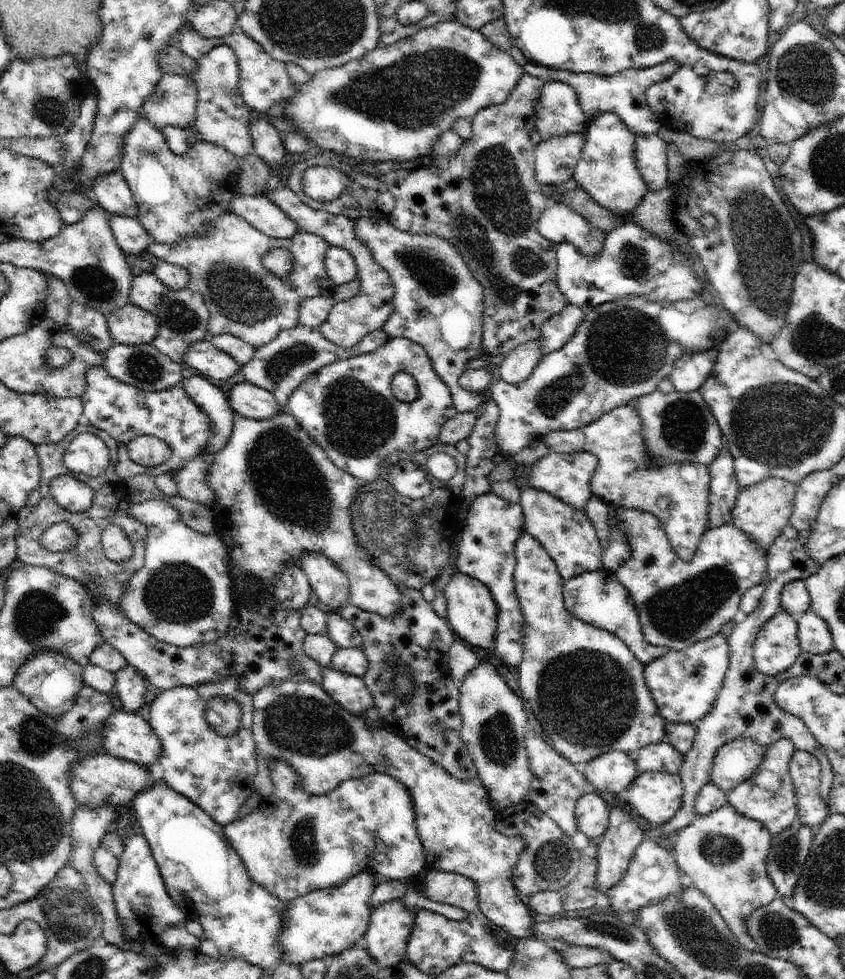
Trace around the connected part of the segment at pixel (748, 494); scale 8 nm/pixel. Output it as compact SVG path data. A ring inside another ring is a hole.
M766 477L755 485L747 486L738 493L732 509L731 524L745 532L751 541L765 550L780 536L795 509L794 499L797 484L780 477Z

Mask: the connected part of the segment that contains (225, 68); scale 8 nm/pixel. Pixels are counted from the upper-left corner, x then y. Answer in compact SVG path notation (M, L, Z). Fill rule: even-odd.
M219 44L198 61L198 69L193 74L197 86L197 107L195 121L191 127L163 128L162 134L168 148L178 156L183 155L194 143L200 141L223 146L235 157L243 157L253 152L249 131L248 115L252 111L246 106L238 88L239 68L237 56L229 46Z

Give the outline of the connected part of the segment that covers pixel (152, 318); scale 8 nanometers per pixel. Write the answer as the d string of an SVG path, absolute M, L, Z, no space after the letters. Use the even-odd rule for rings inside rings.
M130 302L106 320L111 337L126 346L152 345L161 327L155 314Z

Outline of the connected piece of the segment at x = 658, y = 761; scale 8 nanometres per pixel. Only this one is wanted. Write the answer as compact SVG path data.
M660 742L641 748L634 754L634 760L640 774L648 771L677 773L683 761L683 754L671 744Z

